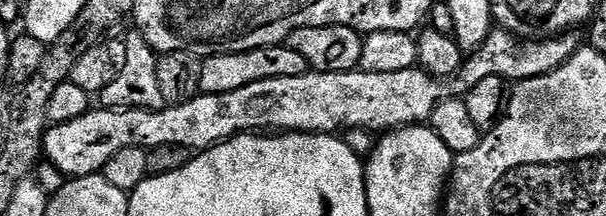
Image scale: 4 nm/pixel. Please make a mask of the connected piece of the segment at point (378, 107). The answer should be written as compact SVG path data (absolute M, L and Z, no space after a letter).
M500 28L489 31L478 50L462 61L461 69L448 80L414 68L403 72L367 72L360 68L347 72L310 72L303 76L264 78L255 84L222 94L200 93L187 104L166 106L164 110L110 110L90 108L79 120L50 125L43 139L43 158L66 179L82 178L104 171L107 160L123 148L154 150L163 144L179 144L190 152L200 152L250 132L292 132L332 134L351 129L370 132L399 130L402 126L428 123L444 98L468 94L479 80L499 76L514 83L525 78L555 72L579 48L576 33L553 38L519 40Z

